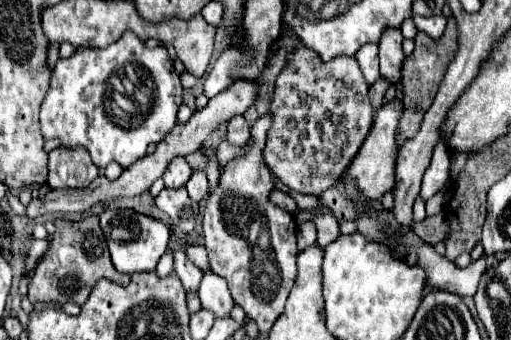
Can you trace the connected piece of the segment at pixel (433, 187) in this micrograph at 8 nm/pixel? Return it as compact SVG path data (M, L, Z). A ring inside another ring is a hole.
M436 145L432 161L422 179L420 197L424 201L428 201L434 193L438 193L444 187L444 183L448 181L448 169L450 169L450 155L446 153L446 149L442 145Z

